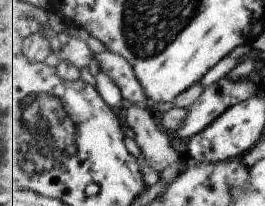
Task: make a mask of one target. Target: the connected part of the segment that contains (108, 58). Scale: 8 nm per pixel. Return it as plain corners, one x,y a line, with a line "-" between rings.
106,49
103,52
93,54
93,57
98,62
100,70
106,72
118,84
120,92
122,92
122,96
126,100
132,103
139,102
149,110
156,106
156,110
164,113
170,112
174,108
172,104
154,104
146,96
146,92
144,92
138,76
134,72
134,67
124,56

